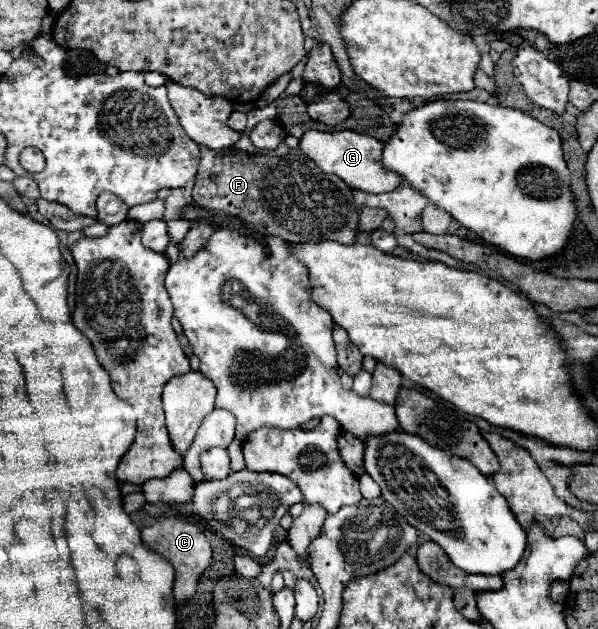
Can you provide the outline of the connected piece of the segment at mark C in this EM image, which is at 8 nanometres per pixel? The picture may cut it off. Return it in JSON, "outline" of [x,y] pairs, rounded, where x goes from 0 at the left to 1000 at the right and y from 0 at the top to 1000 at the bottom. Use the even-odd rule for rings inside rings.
{"outline":[[[273,822],[263,831],[256,831],[253,838],[242,838],[236,844],[239,860],[259,873],[263,879],[269,879],[273,886],[279,886],[289,901],[293,901],[293,955],[313,955],[326,946],[329,936],[329,924],[336,917],[336,911],[349,901],[353,895],[353,866],[343,854],[343,841],[333,828],[326,825],[313,825],[313,822]]]}

